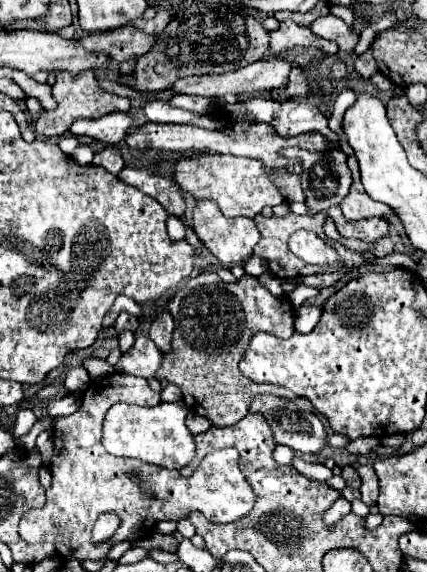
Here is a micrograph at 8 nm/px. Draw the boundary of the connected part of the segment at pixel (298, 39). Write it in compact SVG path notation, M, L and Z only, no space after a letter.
M285 19L281 23L281 27L277 31L273 31L273 45L269 47L269 51L273 55L291 51L295 47L317 47L325 53L337 53L337 45L317 37L311 33L309 27L299 27L293 19Z

